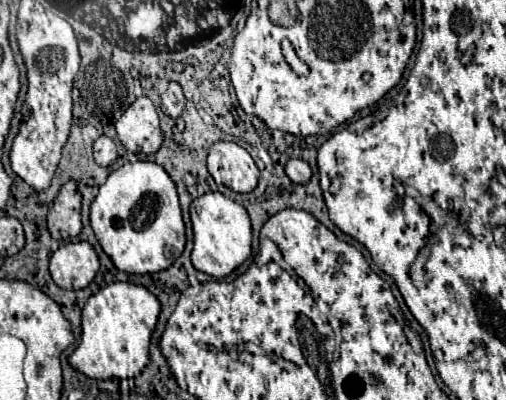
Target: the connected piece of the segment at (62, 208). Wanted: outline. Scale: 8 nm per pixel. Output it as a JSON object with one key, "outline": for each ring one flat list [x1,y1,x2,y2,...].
{"outline":[[75,180,61,186,47,214,47,226,55,240,69,240,81,232,81,194]]}

